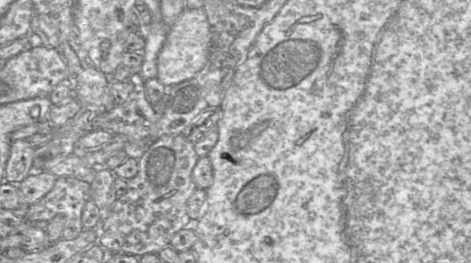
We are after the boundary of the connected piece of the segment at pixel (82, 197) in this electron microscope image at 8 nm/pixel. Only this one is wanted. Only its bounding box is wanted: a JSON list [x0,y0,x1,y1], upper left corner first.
[22,177,91,239]

